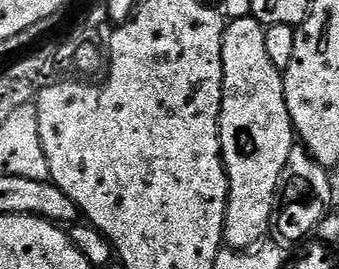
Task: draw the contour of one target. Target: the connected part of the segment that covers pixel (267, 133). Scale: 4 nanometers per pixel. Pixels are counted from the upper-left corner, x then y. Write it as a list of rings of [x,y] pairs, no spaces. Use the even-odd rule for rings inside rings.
[[[236,17],[226,22],[221,43],[223,102],[219,138],[227,169],[229,199],[223,239],[228,249],[254,250],[273,225],[277,194],[281,188],[289,151],[297,143],[295,128],[285,107],[283,74],[273,67],[265,47],[267,30],[256,17]]]

